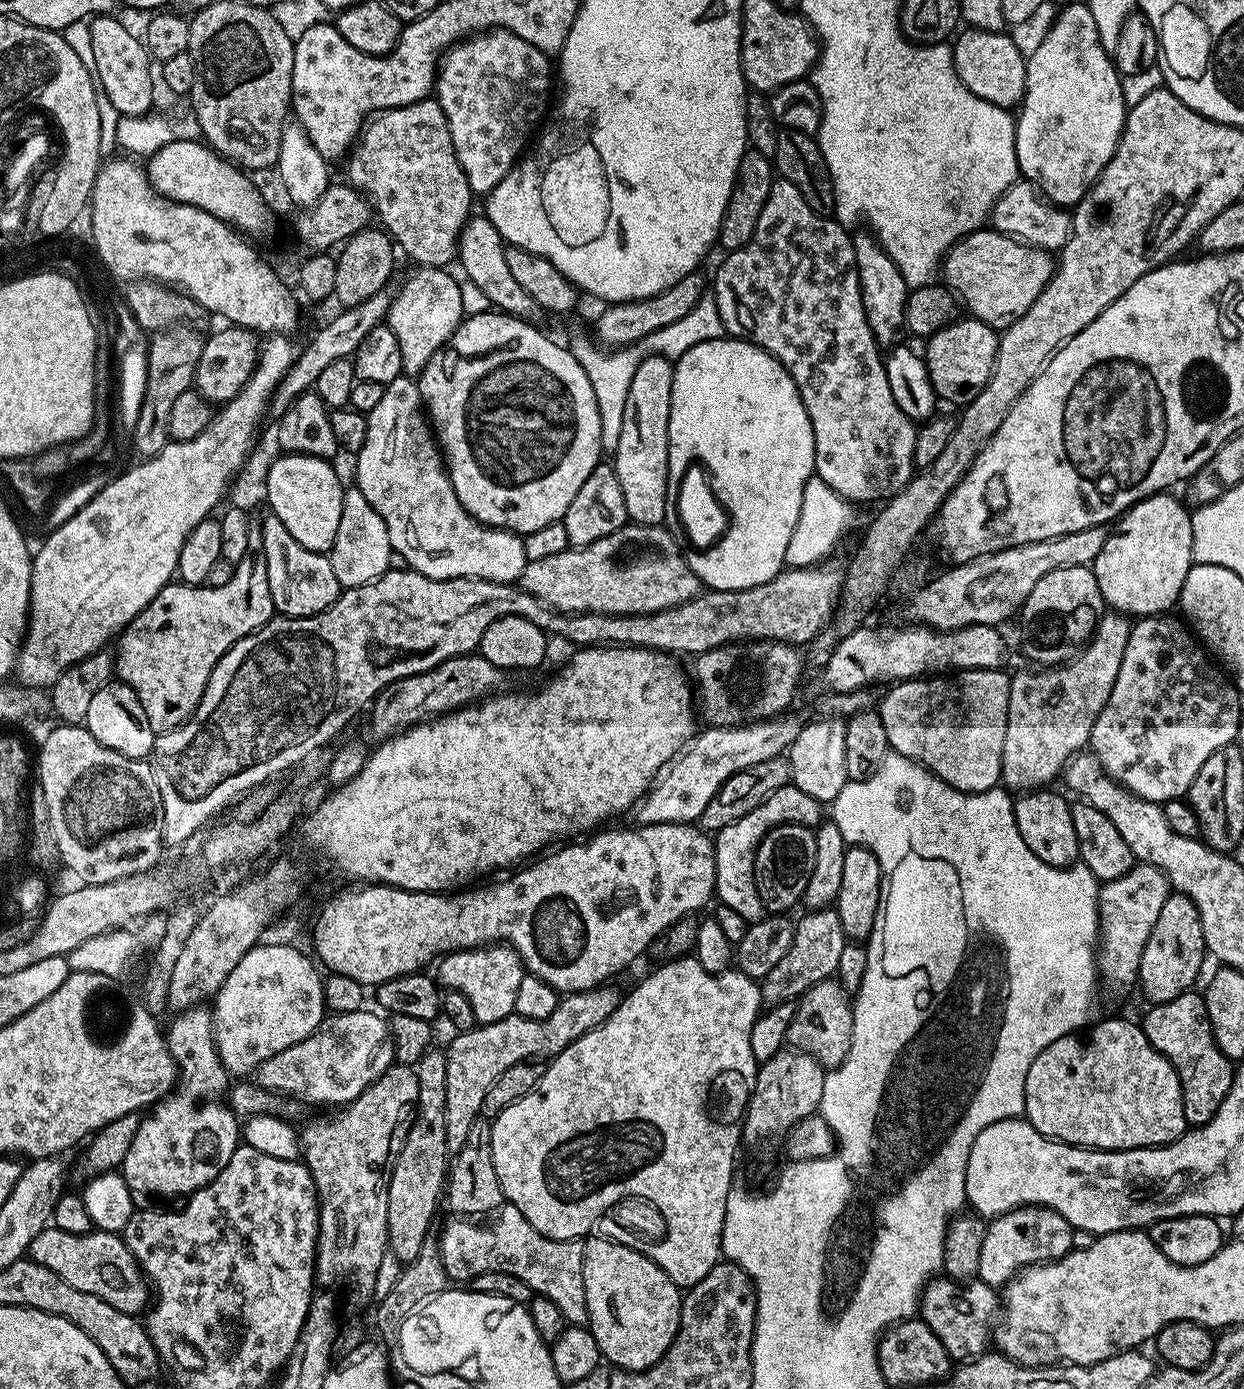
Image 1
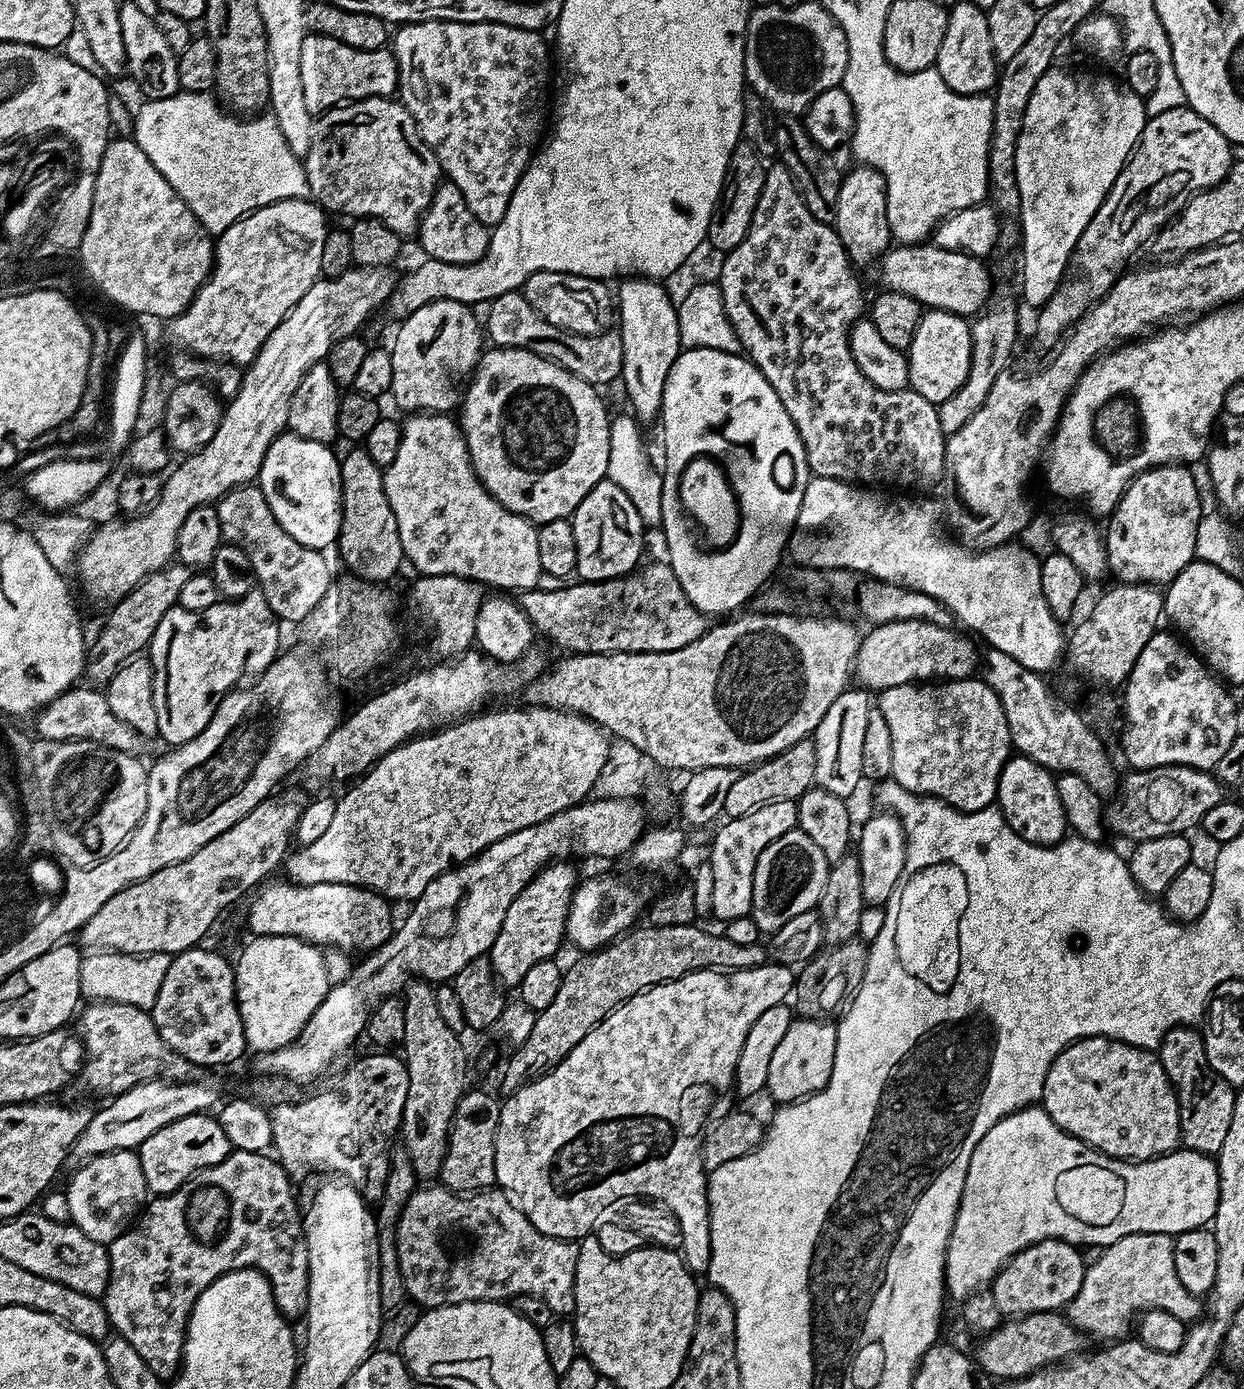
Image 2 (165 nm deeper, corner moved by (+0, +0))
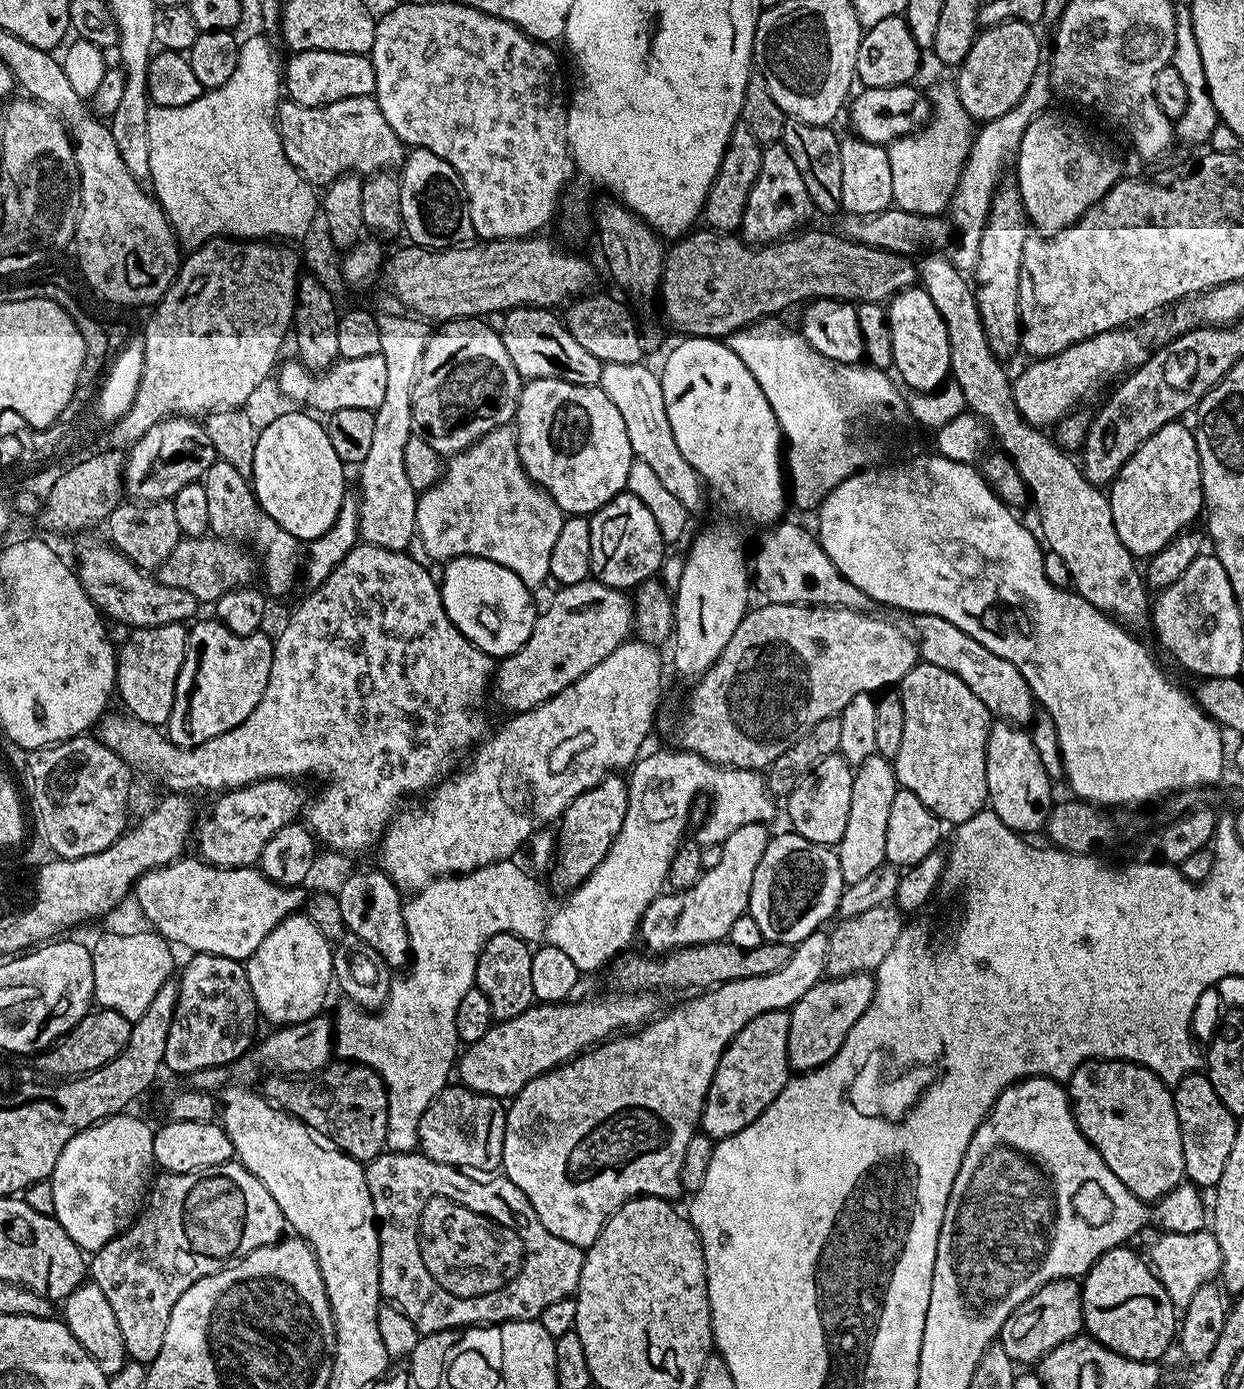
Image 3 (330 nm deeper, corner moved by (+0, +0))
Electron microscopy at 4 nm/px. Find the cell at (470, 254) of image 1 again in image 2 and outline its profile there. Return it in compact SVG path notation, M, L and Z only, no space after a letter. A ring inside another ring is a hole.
M442 182L436 187L434 198L430 206L424 212L420 220L420 231L418 241L424 247L424 252L429 261L437 265L442 264L469 264L478 262L488 249L488 237L490 235L489 225L478 222L466 206L466 198L462 198L462 190L450 182Z

